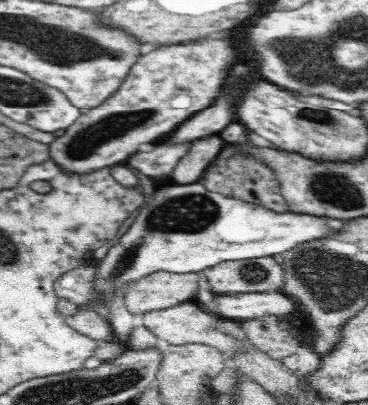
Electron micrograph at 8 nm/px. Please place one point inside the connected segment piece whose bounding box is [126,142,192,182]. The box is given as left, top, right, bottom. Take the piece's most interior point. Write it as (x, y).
(159, 165)

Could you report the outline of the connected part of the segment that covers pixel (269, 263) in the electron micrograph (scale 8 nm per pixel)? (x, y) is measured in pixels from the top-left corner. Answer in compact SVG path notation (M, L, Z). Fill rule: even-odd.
M273 257L226 261L200 274L215 295L280 291L285 276Z

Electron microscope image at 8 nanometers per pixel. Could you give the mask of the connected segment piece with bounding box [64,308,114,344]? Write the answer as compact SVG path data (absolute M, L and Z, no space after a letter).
M81 308L74 314L68 314L64 320L74 331L92 340L98 340L100 344L114 338L110 324L96 310Z

